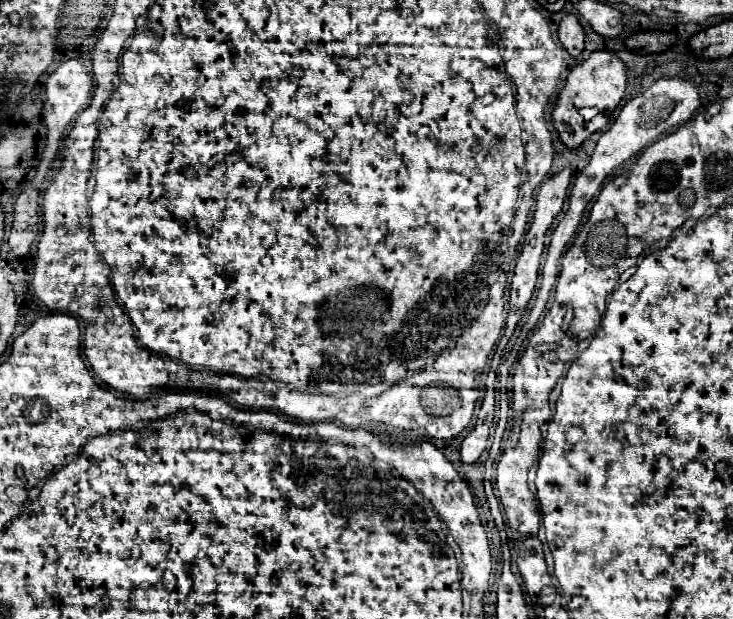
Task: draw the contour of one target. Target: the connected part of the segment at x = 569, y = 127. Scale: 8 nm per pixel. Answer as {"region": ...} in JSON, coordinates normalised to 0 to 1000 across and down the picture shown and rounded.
{"region":[[[825,81],[823,84],[809,84],[801,97],[787,103],[776,116],[774,132],[771,132],[768,145],[760,152],[760,165],[754,171],[754,204],[763,216],[763,226],[774,239],[784,242],[806,220],[806,213],[801,213],[798,204],[795,204],[793,184],[787,181],[795,171],[814,171],[817,174],[817,184],[809,194],[809,213],[825,207],[831,200],[834,187],[836,187],[836,178],[842,174],[842,168],[850,158],[853,139],[855,139],[855,113],[853,113],[850,100],[842,94],[842,87],[836,87],[836,84],[825,84]]]}

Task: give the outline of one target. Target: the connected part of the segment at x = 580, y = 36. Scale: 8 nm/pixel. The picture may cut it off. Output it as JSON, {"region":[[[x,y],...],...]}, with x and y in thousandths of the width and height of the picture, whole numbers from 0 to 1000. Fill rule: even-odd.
{"region":[[[771,23],[765,39],[763,39],[763,68],[768,71],[768,78],[782,90],[787,94],[793,84],[795,84],[795,65],[798,65],[798,55],[795,55],[795,45],[793,39],[787,36],[787,29],[782,23]]]}

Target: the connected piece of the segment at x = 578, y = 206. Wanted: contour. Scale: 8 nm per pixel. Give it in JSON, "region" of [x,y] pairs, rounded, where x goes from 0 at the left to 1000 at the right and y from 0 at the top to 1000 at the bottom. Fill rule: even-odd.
{"region":[[[902,126],[896,129],[888,142],[883,142],[877,152],[872,152],[869,158],[858,162],[850,178],[844,181],[844,187],[839,191],[839,197],[828,207],[828,213],[820,216],[812,242],[809,242],[809,252],[804,258],[804,265],[793,275],[793,281],[784,288],[784,297],[776,310],[776,339],[774,346],[768,349],[768,355],[763,359],[763,365],[757,368],[757,375],[752,378],[752,394],[749,394],[749,407],[746,407],[746,423],[741,430],[741,443],[738,443],[738,465],[733,472],[733,481],[730,481],[730,491],[722,504],[722,514],[719,514],[719,523],[714,527],[716,533],[727,533],[735,520],[735,511],[738,504],[744,501],[744,488],[749,481],[749,472],[760,452],[760,443],[763,443],[763,417],[765,410],[771,407],[771,397],[774,391],[782,384],[782,378],[790,372],[793,365],[793,355],[795,355],[795,346],[801,339],[801,330],[809,323],[809,317],[823,304],[828,284],[836,278],[836,271],[842,271],[844,265],[850,265],[853,258],[869,252],[877,239],[883,239],[885,233],[891,233],[894,226],[902,223],[902,216],[918,210],[921,204],[929,204],[935,200],[945,184],[948,178],[954,174],[954,149],[951,142],[937,132],[937,129],[929,129],[929,126]]]}

